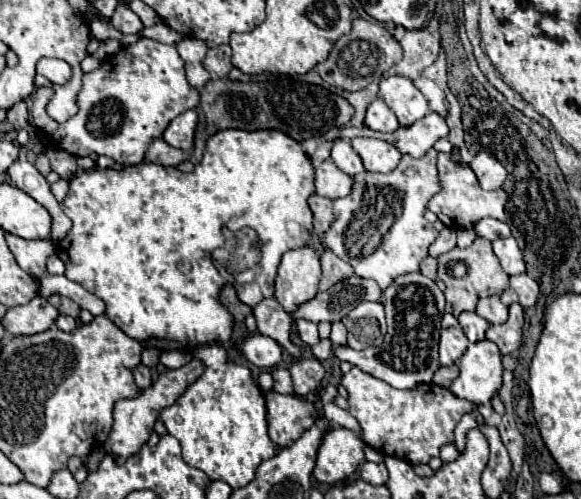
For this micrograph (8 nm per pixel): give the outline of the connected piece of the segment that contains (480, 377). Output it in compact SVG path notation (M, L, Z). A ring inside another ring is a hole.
M484 339L468 345L460 357L460 375L452 381L450 391L474 405L490 403L494 393L502 387L502 361L498 347Z

